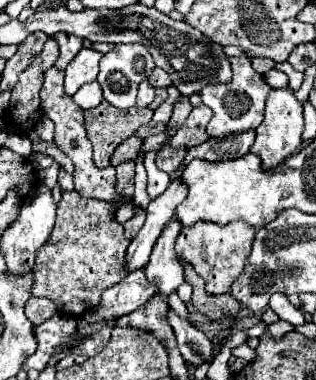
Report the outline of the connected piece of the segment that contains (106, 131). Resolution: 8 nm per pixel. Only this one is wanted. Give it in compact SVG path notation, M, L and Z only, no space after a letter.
M101 102L95 108L85 110L85 128L87 138L93 144L93 162L97 168L107 168L113 156L113 150L139 126L147 124L153 118L151 108L115 108L109 102Z

